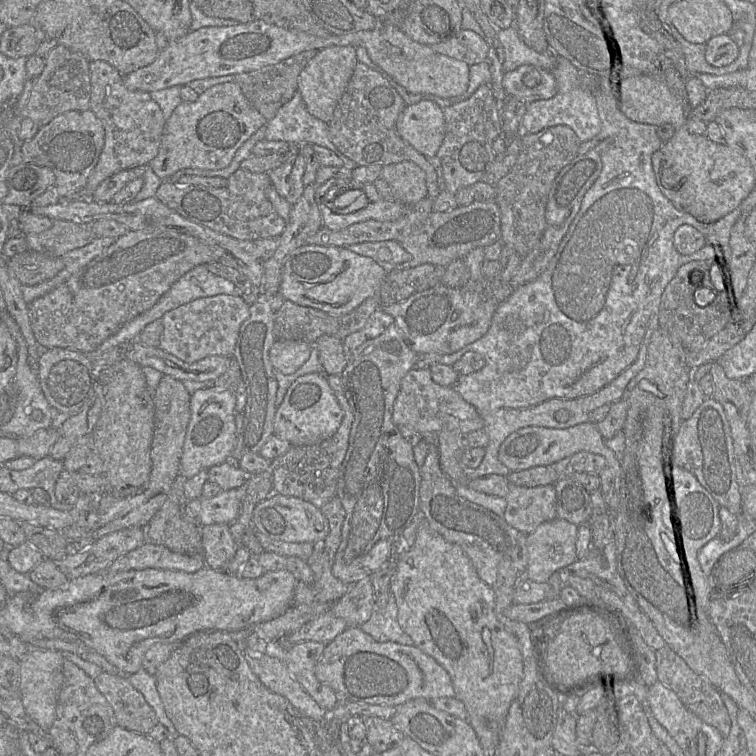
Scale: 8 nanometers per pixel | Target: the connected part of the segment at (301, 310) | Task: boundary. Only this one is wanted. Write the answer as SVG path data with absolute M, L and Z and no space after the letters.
M377 295L367 298L345 315L333 316L321 310L300 306L290 300L285 300L274 322L274 335L277 340L302 340L309 344L314 344L323 335L334 336L343 341L348 335L362 330L369 316L380 305L381 301Z

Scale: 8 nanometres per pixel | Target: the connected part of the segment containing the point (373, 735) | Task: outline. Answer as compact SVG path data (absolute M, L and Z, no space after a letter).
M361 717L366 726L366 742L375 753L382 753L397 746L405 735L396 729L390 720L379 717Z

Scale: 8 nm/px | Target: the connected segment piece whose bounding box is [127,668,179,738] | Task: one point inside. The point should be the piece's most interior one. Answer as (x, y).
(142, 681)

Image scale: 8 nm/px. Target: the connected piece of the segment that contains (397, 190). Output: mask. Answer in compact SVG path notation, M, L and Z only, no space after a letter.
M403 161L385 165L380 177L390 186L395 200L405 205L416 204L428 196L425 171L415 162Z

